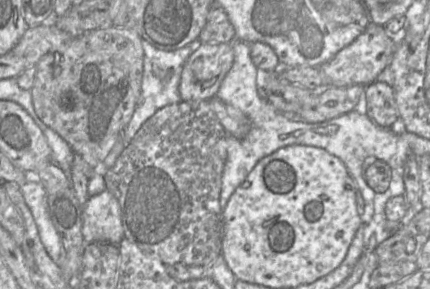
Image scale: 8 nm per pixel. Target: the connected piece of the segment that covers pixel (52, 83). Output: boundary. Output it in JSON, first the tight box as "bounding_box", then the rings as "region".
{"bounding_box":[32,27,143,168],"region":[[[110,27],[83,33],[51,51],[36,63],[32,102],[39,119],[60,135],[92,168],[100,168],[131,120],[141,95],[143,76],[141,37],[133,30]]]}

